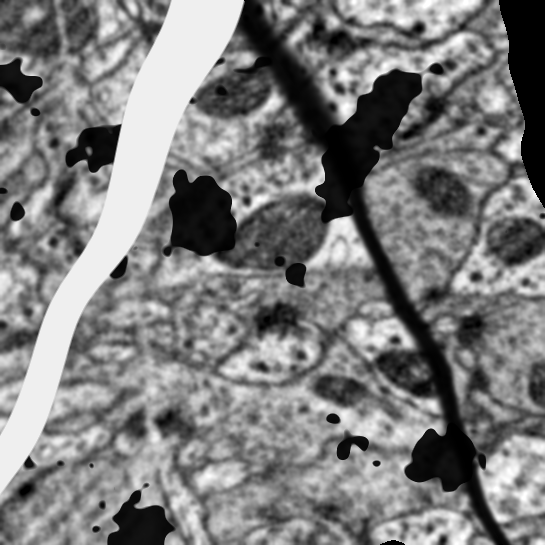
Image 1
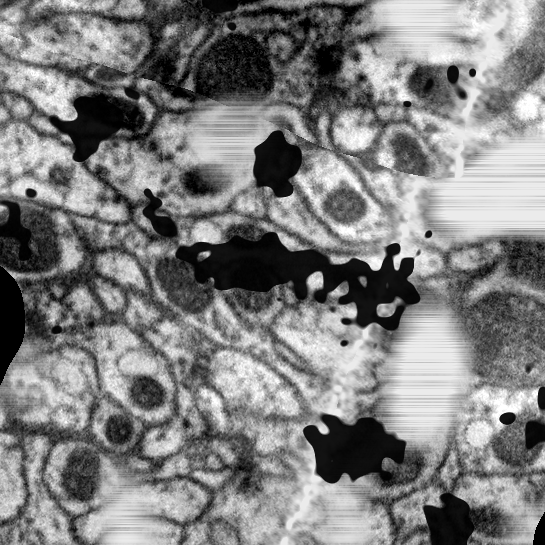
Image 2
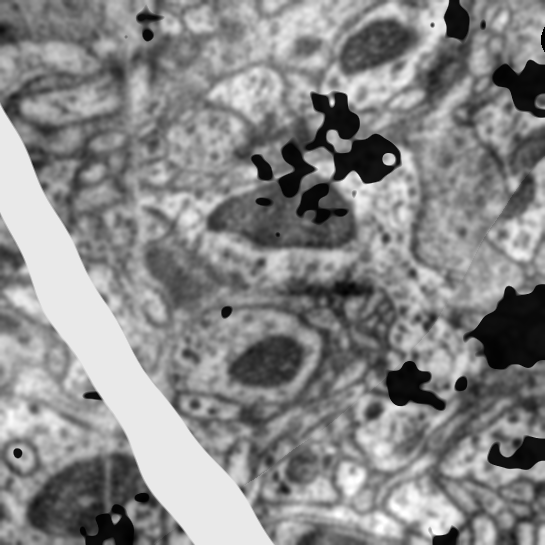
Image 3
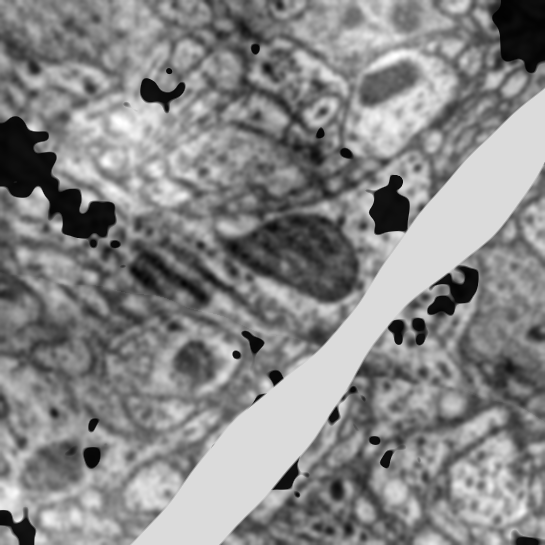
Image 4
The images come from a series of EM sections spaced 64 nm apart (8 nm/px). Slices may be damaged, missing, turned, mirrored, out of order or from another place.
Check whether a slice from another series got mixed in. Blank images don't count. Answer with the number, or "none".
2

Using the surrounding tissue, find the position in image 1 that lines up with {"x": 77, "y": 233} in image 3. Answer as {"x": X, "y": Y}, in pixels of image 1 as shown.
{"x": 33, "y": 264}

